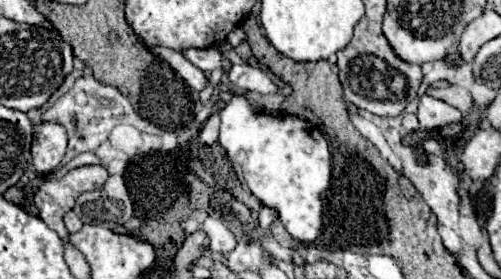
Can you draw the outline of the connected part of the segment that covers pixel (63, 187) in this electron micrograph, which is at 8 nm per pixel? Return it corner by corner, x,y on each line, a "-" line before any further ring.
80,166
70,170
58,180
44,180
34,194
34,204
40,210
40,218
54,230
58,236
68,238
64,228
64,214
72,210
78,194
98,188
106,182
108,172
104,166

